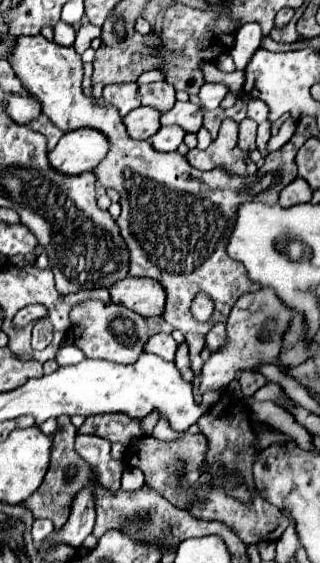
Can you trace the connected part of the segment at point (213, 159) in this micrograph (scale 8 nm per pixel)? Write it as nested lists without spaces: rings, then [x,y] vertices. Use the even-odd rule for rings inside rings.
[[[225,120],[219,128],[219,136],[205,150],[189,150],[187,162],[197,170],[221,168],[233,176],[251,176],[257,166],[249,160],[249,154],[237,146],[237,124]]]

